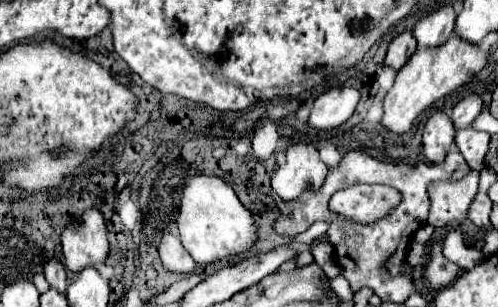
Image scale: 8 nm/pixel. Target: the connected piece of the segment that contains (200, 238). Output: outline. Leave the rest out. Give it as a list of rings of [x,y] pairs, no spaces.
[[[196,175],[190,179],[182,195],[178,229],[182,245],[192,255],[192,259],[202,267],[212,265],[216,261],[224,261],[230,255],[246,253],[258,241],[254,215],[240,203],[234,189],[220,177]]]

